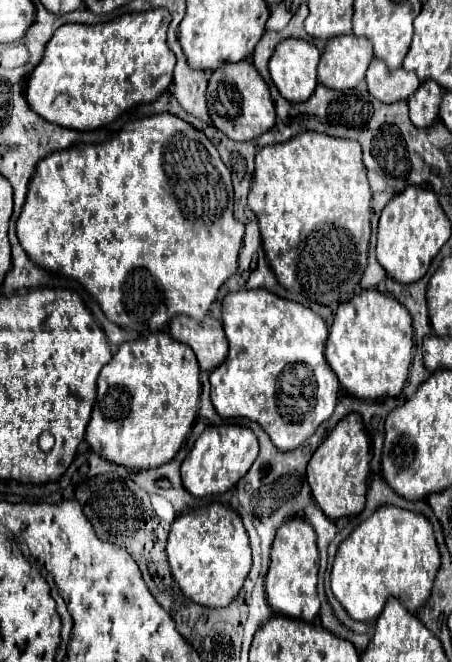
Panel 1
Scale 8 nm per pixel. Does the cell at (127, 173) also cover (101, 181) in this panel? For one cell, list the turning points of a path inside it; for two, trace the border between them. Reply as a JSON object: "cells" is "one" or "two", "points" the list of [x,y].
{"cells":"one","points":[[117,181]]}

